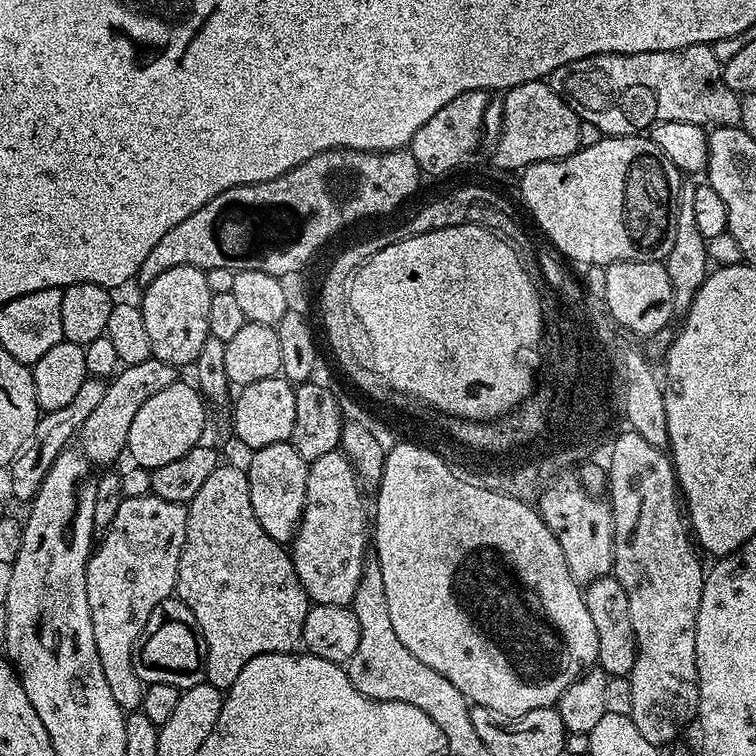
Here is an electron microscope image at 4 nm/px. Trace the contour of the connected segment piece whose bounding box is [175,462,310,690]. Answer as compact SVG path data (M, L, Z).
M221 463L186 507L186 542L178 562L175 595L183 604L190 606L194 618L198 618L204 639L207 683L227 690L234 678L242 674L242 666L246 666L250 658L271 652L291 652L301 647L302 626L306 622L310 601L306 590L298 582L289 549L270 538L270 534L262 530L258 518L254 518L254 506L250 506L250 482L243 467Z

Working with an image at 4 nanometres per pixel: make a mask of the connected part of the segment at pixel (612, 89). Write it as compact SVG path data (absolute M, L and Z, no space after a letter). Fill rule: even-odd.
M707 44L686 46L673 52L647 52L646 54L630 54L629 56L626 54L594 54L590 58L578 58L574 62L566 62L562 66L558 66L558 70L552 72L550 83L555 92L562 98L562 102L566 102L566 106L570 106L570 110L574 110L574 114L579 120L585 120L593 124L593 126L598 126L598 130L602 130L605 137L608 138L614 136L639 136L645 130L651 129L657 120L694 122L712 128L735 128L740 123L740 96L723 80L722 65L718 62L718 58L714 58L711 47Z

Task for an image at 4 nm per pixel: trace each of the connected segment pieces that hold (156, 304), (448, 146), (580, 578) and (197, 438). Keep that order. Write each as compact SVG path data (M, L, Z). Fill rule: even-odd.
M174 266L143 289L144 301L138 307L146 318L146 331L150 334L150 346L155 359L177 366L195 365L198 350L208 337L210 322L210 298L212 291L206 282L206 271L194 266Z
M466 90L458 98L450 98L438 114L418 129L414 134L410 151L421 173L428 176L444 176L463 164L468 164L476 156L480 147L491 149L500 137L500 124L504 121L504 101L489 90Z
M557 475L538 497L538 511L546 526L558 538L566 566L576 583L587 586L612 572L614 562L614 526L612 506L607 499L599 500L584 489L576 476Z
M177 382L158 390L154 398L146 398L146 403L138 409L134 422L130 426L127 455L132 464L149 470L166 466L186 454L186 450L195 448L204 437L204 407L206 401L191 383Z

